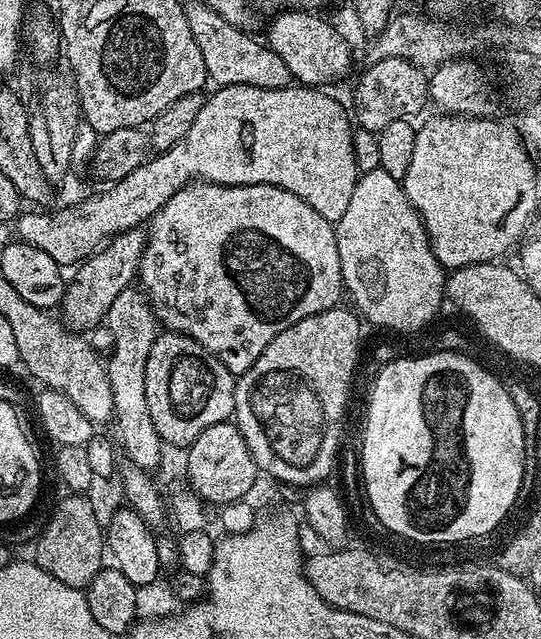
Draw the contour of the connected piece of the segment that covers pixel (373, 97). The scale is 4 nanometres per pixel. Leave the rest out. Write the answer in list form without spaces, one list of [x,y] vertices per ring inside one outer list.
[[[383,57],[380,61],[372,61],[369,66],[361,75],[360,86],[356,89],[354,121],[359,128],[378,135],[389,123],[415,118],[415,113],[422,112],[424,104],[429,104],[429,74],[420,66],[397,57]]]

